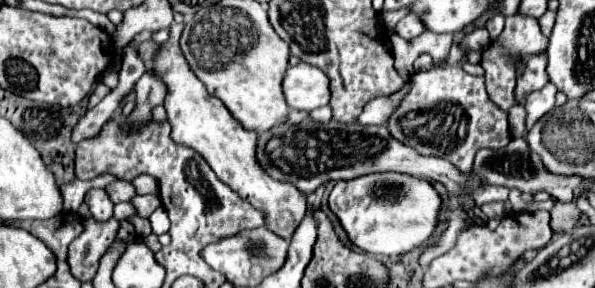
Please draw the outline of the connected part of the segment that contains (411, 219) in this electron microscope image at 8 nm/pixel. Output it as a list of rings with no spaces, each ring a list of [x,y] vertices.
[[[372,173],[338,181],[328,197],[350,241],[372,255],[404,255],[436,235],[442,197],[426,179],[406,173]]]

